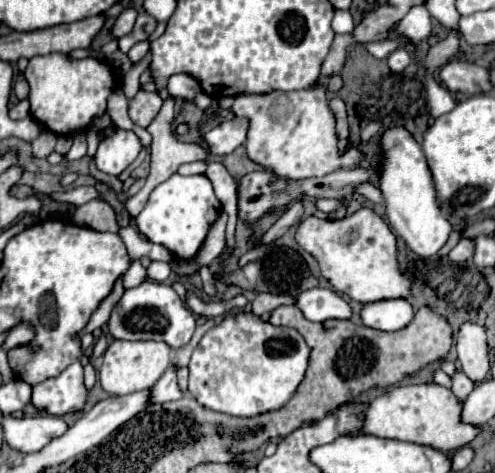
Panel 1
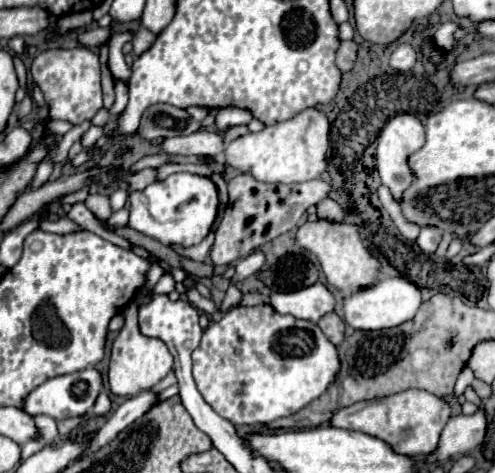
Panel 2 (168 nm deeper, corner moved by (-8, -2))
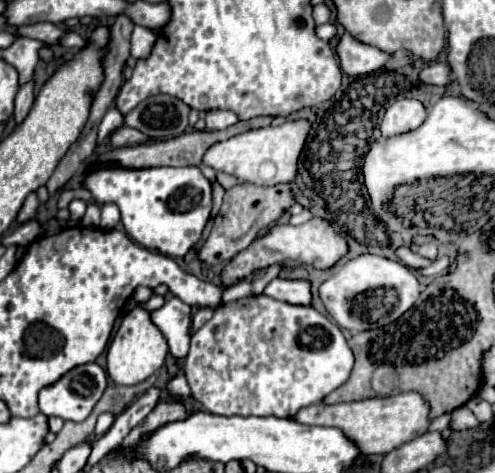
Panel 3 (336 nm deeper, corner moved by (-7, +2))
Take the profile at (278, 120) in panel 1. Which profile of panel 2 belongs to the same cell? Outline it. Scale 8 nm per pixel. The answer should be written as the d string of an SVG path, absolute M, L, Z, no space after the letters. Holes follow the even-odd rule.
M306 107L292 119L266 125L258 133L242 135L232 141L226 151L226 163L242 173L250 173L266 183L300 183L320 177L328 167L330 147L330 121L316 107Z

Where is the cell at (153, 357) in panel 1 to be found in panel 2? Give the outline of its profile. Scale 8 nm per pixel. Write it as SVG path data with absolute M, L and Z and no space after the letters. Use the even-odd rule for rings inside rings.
M130 301L128 307L122 311L124 327L120 329L118 337L112 345L112 357L110 357L110 371L108 371L108 383L110 391L120 397L132 397L140 391L152 389L160 379L168 375L172 369L172 353L160 339L146 337L138 331L138 305L136 301Z

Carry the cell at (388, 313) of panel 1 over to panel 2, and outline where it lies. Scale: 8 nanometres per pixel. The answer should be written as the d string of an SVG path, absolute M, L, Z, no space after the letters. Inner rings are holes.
M402 277L394 279L380 279L374 287L356 291L348 297L344 297L344 321L354 329L390 329L398 327L400 323L406 323L408 319L414 319L418 307L420 307L420 289Z

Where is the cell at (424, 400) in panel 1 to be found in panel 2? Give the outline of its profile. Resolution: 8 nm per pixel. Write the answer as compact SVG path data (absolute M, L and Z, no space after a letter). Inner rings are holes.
M408 389L382 399L370 399L344 407L332 417L330 425L374 435L402 455L430 455L438 447L440 431L446 427L450 415L452 409L446 399L440 399L438 395L432 395L422 389Z

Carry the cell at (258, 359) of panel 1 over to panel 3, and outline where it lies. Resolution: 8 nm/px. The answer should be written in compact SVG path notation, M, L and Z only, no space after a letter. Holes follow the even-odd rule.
M257 295L257 297L245 297L245 299L239 299L239 301L223 303L223 305L219 305L215 309L215 315L191 337L191 347L189 347L189 353L185 357L185 377L187 377L187 383L191 387L191 397L197 403L201 403L203 409L207 409L209 413L215 413L215 415L259 415L259 417L273 415L273 417L287 417L289 419L299 409L309 407L313 403L319 403L331 391L341 387L349 379L353 363L355 363L353 351L347 345L347 339L343 337L341 329L335 323L331 323L325 315L321 315L317 309L313 309L311 305L307 305L307 307L291 305L291 303L283 303L283 301L271 299L267 295Z

